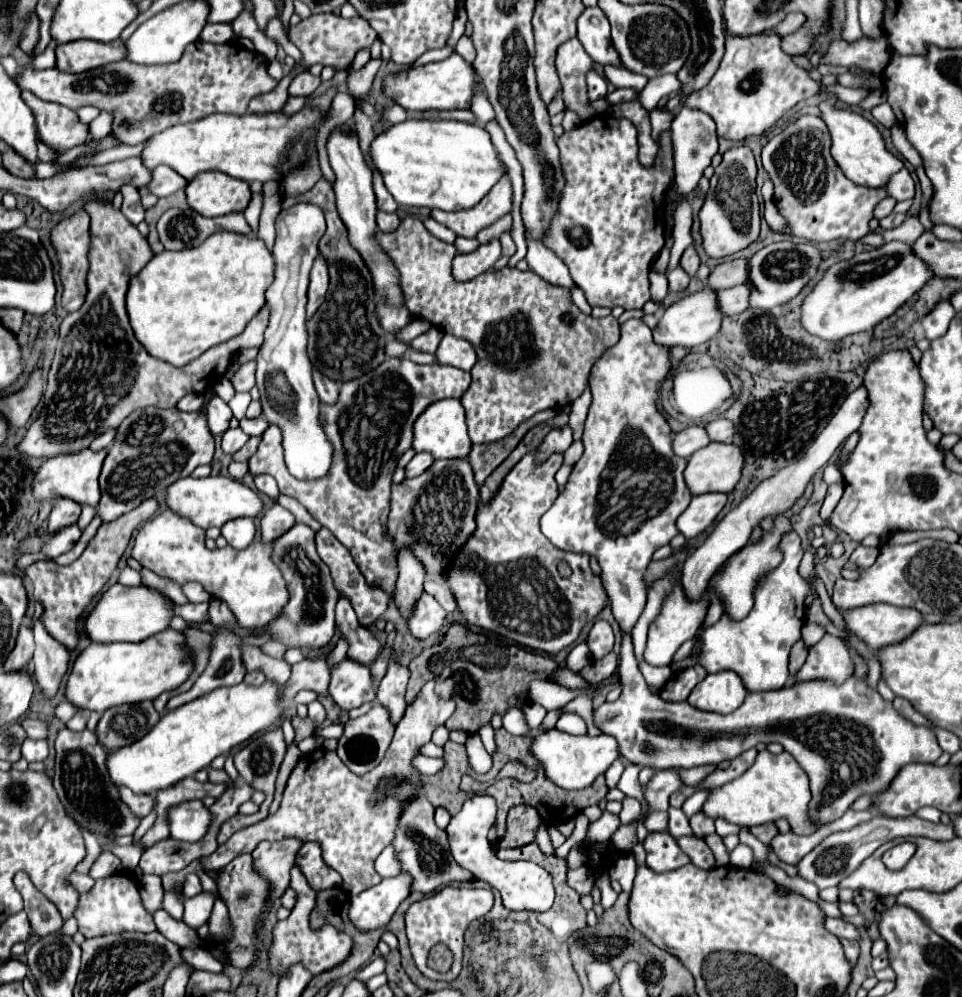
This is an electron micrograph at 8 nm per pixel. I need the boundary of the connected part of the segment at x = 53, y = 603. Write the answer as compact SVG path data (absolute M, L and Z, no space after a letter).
M150 498L150 500L144 500L136 510L120 516L118 520L102 524L98 528L96 536L88 542L82 556L76 562L72 562L70 566L58 566L52 560L42 560L42 562L34 562L26 568L26 576L30 578L30 582L34 586L34 600L40 602L44 608L42 618L40 618L44 628L48 630L48 634L52 638L62 642L68 650L74 650L78 646L78 640L80 640L78 620L80 620L82 612L96 598L96 594L104 588L104 584L110 580L112 572L118 568L118 562L120 562L134 530L138 528L138 524L144 524L146 520L150 520L158 508L160 508L160 502L156 498Z

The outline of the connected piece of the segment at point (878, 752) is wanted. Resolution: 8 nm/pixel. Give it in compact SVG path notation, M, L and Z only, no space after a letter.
M622 632L620 660L622 662L618 670L622 680L622 694L616 702L604 702L598 710L594 710L594 726L618 740L620 754L628 764L648 766L654 770L694 768L704 764L720 764L722 760L734 760L748 748L754 748L758 742L780 742L810 778L810 814L820 824L838 820L860 796L876 796L888 790L894 776L906 764L936 762L942 754L934 732L926 726L916 726L914 722L898 714L892 702L884 700L878 690L868 686L866 676L858 678L856 674L852 674L842 684L836 684L832 680L808 680L796 682L794 686L784 686L784 690L772 690L768 694L748 694L738 710L730 714L716 714L692 708L688 702L668 702L662 700L660 694L650 694L648 684L638 670L638 662L632 652L632 636L628 632Z

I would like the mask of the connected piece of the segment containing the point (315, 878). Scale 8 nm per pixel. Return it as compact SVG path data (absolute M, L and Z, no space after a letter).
M306 842L300 848L300 852L296 854L294 864L300 868L300 872L308 880L310 888L314 888L314 890L322 890L328 886L340 886L340 882L342 882L342 878L336 876L334 870L328 870L328 866L324 866L320 846L316 846L316 842Z

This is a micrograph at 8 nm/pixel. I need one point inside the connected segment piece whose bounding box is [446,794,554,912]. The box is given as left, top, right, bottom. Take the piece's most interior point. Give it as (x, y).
(523, 886)

